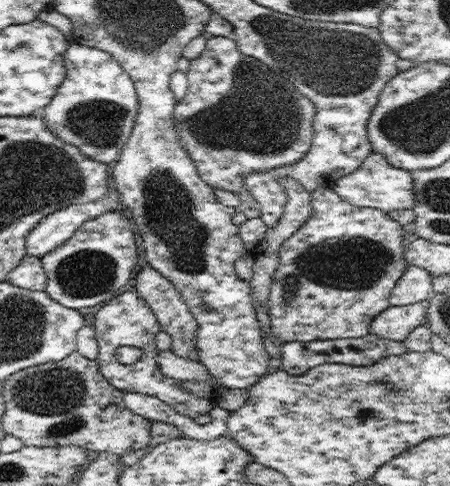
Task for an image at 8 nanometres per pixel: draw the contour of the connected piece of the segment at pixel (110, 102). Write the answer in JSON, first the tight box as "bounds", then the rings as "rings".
{"bounds":[42,40,139,164],"rings":[[[74,40],[64,52],[64,65],[66,78],[42,112],[47,129],[94,161],[106,164],[118,161],[139,107],[131,76],[108,52],[80,46]]]}

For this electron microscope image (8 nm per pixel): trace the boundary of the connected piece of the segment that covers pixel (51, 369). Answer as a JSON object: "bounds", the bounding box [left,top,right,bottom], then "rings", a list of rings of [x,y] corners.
{"bounds":[1,350,151,455],"rings":[[[78,350],[71,352],[66,358],[64,358],[64,360],[31,366],[30,368],[19,370],[15,374],[11,374],[3,383],[1,395],[3,396],[6,405],[5,413],[2,417],[5,434],[10,434],[16,438],[19,438],[26,446],[52,447],[74,445],[83,447],[85,450],[94,450],[94,452],[114,453],[115,455],[120,455],[126,454],[130,450],[140,450],[141,448],[148,446],[151,442],[151,420],[141,417],[139,414],[134,414],[124,402],[124,392],[119,388],[112,386],[107,378],[102,376],[102,373],[99,371],[97,359],[86,358],[85,356],[82,356]]]}

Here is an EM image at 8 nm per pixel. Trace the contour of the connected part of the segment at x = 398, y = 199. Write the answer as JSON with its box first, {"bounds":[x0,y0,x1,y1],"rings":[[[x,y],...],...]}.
{"bounds":[332,153,417,213],"rings":[[[371,153],[352,174],[336,180],[332,188],[354,206],[376,208],[387,213],[392,210],[410,210],[417,203],[411,171],[390,165],[386,158],[378,153]]]}

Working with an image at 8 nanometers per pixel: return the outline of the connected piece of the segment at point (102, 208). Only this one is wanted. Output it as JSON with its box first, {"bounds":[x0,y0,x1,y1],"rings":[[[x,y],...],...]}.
{"bounds":[26,198,114,259],"rings":[[[106,198],[81,205],[70,205],[49,214],[42,218],[26,237],[27,254],[42,259],[46,253],[67,243],[84,222],[112,211],[114,207],[114,199]]]}

